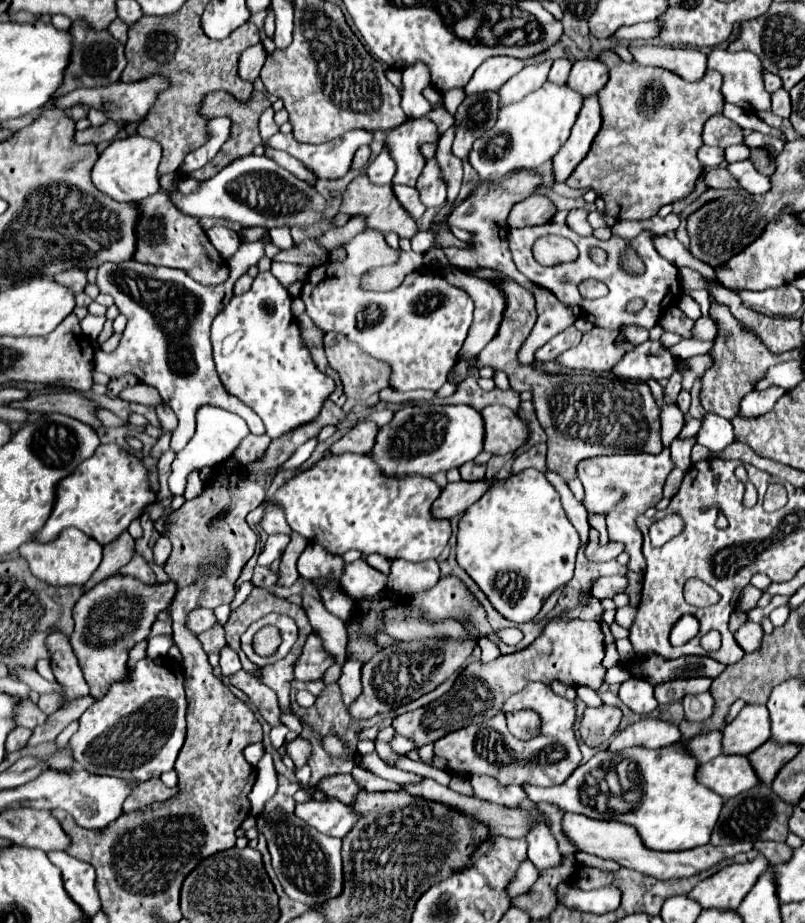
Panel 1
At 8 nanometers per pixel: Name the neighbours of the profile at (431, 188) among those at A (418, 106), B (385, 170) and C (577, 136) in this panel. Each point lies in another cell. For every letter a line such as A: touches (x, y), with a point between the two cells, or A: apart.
A: apart
B: apart
C: apart

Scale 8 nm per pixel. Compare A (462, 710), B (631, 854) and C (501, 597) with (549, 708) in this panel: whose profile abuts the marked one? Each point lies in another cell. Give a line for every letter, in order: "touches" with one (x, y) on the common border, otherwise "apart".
A: touches (494, 714)
B: apart
C: apart

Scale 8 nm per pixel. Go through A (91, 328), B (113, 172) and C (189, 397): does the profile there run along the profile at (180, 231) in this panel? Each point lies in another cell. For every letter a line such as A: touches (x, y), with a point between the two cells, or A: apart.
A: apart
B: touches (148, 196)
C: touches (186, 271)

